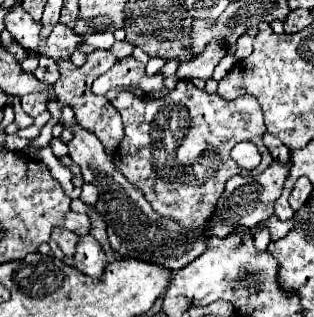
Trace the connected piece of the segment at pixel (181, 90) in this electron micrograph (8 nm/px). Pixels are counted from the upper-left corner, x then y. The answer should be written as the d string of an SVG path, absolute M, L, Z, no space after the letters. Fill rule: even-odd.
M178 82L176 88L160 100L138 100L138 96L132 92L120 92L118 98L112 100L112 104L118 110L122 104L122 114L124 114L122 116L124 118L124 138L114 154L116 170L122 172L126 176L126 180L144 194L144 198L152 204L152 208L160 216L178 222L180 228L184 228L184 230L198 228L200 232L206 232L212 222L212 216L216 212L216 204L224 190L226 180L236 174L240 174L240 176L248 174L248 170L240 168L230 158L230 150L234 144L250 140L256 146L260 146L262 162L256 170L252 170L252 176L260 174L272 162L272 154L262 144L262 134L266 132L266 126L264 126L262 110L260 110L256 98L240 96L236 100L224 100L218 94L208 94L206 90L198 90L192 82ZM166 98L178 98L178 108L170 106L166 102Z

